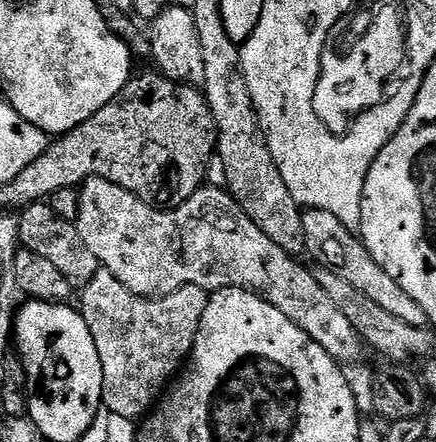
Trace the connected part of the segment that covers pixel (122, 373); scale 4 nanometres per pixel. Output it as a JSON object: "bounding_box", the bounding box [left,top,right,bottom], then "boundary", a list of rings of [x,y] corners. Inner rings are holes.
{"bounding_box":[81,270,209,421],"boundary":[[[100,270],[82,289],[81,296],[81,311],[101,358],[103,408],[138,421],[150,413],[190,357],[209,294],[203,288],[185,286],[168,296],[138,296],[113,282],[110,272]]]}

